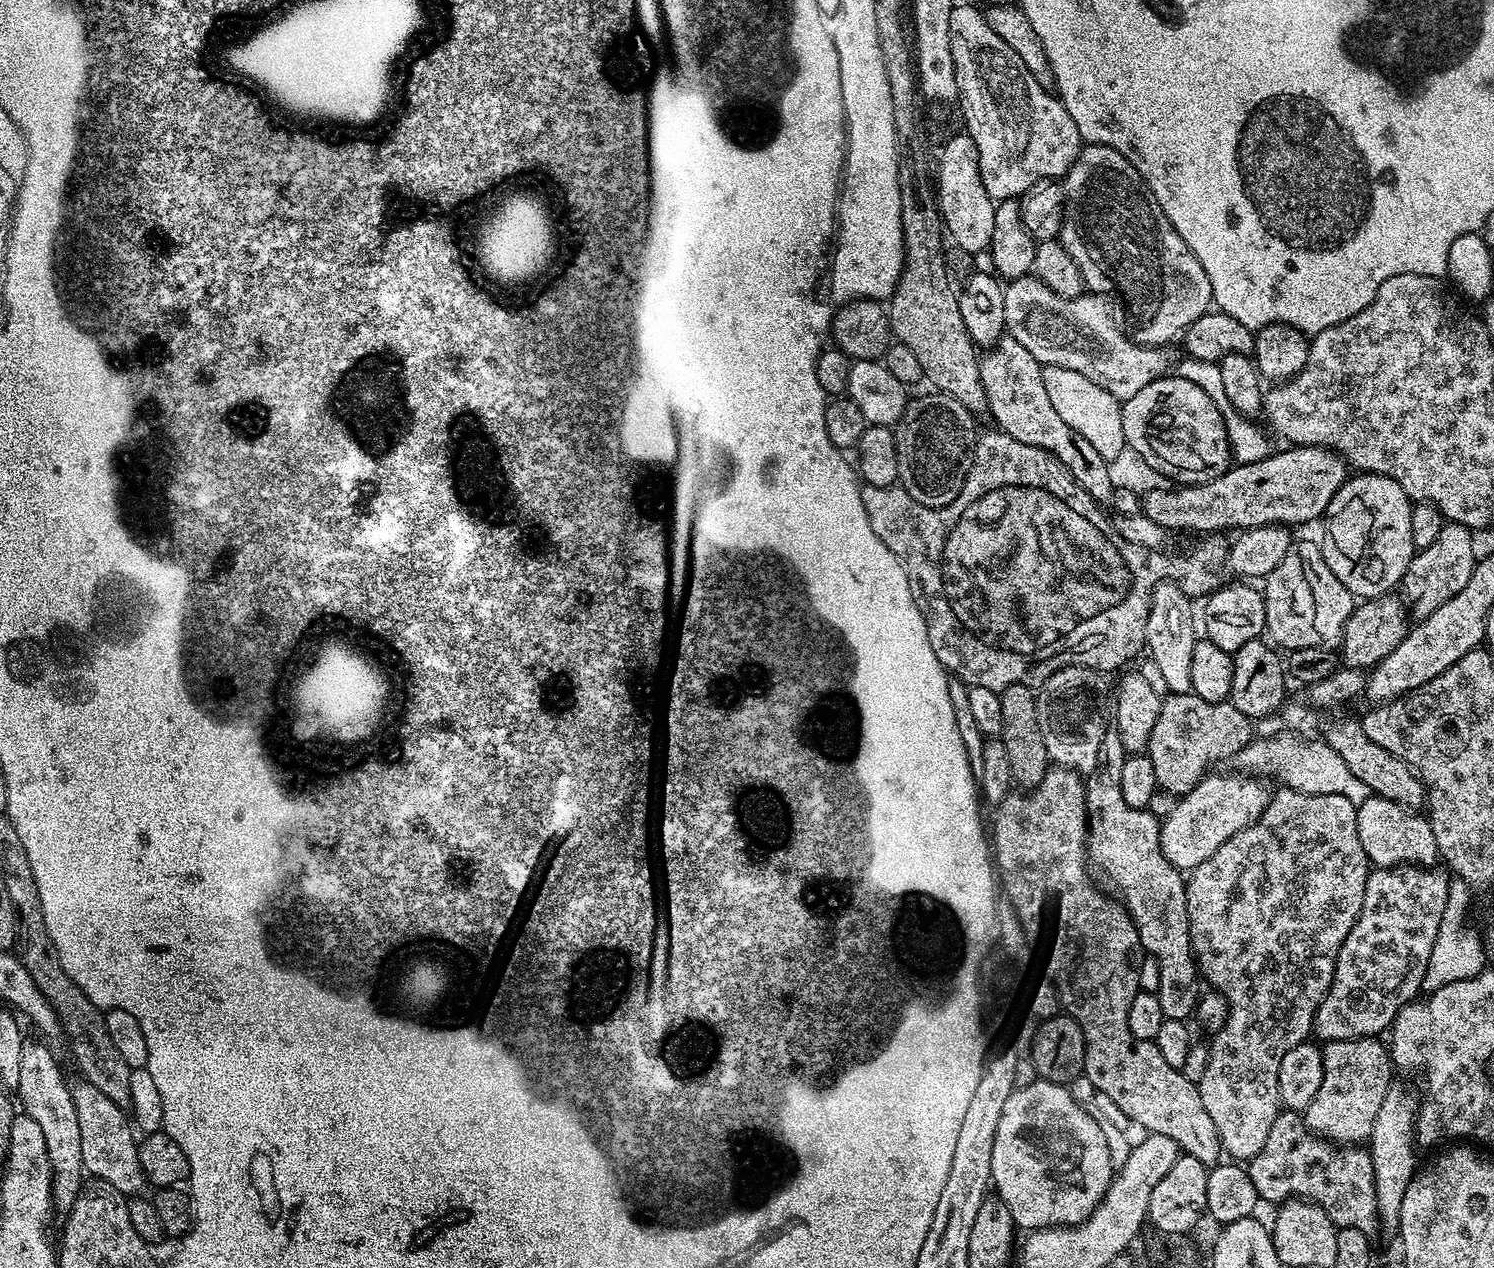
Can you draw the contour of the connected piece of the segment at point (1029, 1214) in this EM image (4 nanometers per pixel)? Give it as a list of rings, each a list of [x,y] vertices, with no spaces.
[[[1041,1078],[1030,1086],[1013,1088],[1010,1098],[1006,1098],[1006,1106],[1002,1106],[1002,1118],[998,1118],[998,1130],[994,1130],[994,1154],[990,1158],[990,1170],[992,1171],[991,1187],[999,1200],[1010,1210],[1017,1229],[1071,1228],[1074,1224],[1081,1224],[1102,1202],[1106,1190],[1112,1184],[1114,1167],[1111,1164],[1106,1131],[1103,1127],[1100,1128],[1099,1122],[1087,1111],[1089,1109],[1076,1101],[1065,1085],[1052,1084],[1050,1081]]]

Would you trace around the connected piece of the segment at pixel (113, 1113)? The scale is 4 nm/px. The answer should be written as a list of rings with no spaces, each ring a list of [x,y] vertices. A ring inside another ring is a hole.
[[[79,1082],[73,1083],[71,1090],[82,1137],[82,1162],[85,1173],[102,1182],[110,1182],[110,1186],[114,1186],[114,1190],[119,1192],[139,1193],[136,1191],[142,1186],[145,1187],[146,1181],[140,1165],[138,1136],[129,1113],[112,1102],[106,1094],[102,1094],[97,1086]]]

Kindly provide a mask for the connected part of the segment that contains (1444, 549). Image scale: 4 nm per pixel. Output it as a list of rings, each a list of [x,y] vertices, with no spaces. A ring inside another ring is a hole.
[[[1451,522],[1445,523],[1442,534],[1438,534],[1438,538],[1430,542],[1430,546],[1419,549],[1413,556],[1402,581],[1405,592],[1403,595],[1413,621],[1430,618],[1430,614],[1434,614],[1434,610],[1438,610],[1442,602],[1450,602],[1450,598],[1454,598],[1454,594],[1458,594],[1458,590],[1462,590],[1462,586],[1470,582],[1470,574],[1478,559],[1472,536],[1474,532],[1471,528]]]

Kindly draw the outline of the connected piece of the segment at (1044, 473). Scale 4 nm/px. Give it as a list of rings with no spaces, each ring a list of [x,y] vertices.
[[[991,430],[977,439],[972,450],[972,465],[969,473],[976,472],[976,468],[984,468],[981,478],[990,478],[990,486],[1026,486],[1046,490],[1046,494],[1054,494],[1058,502],[1066,502],[1074,514],[1086,518],[1086,522],[1095,528],[1107,529],[1110,524],[1110,516],[1096,505],[1096,500],[1087,492],[1085,485],[1077,480],[1075,474],[1070,471],[1057,456],[1052,456],[1044,448],[1030,446],[1026,442],[1016,442],[1005,432]]]

